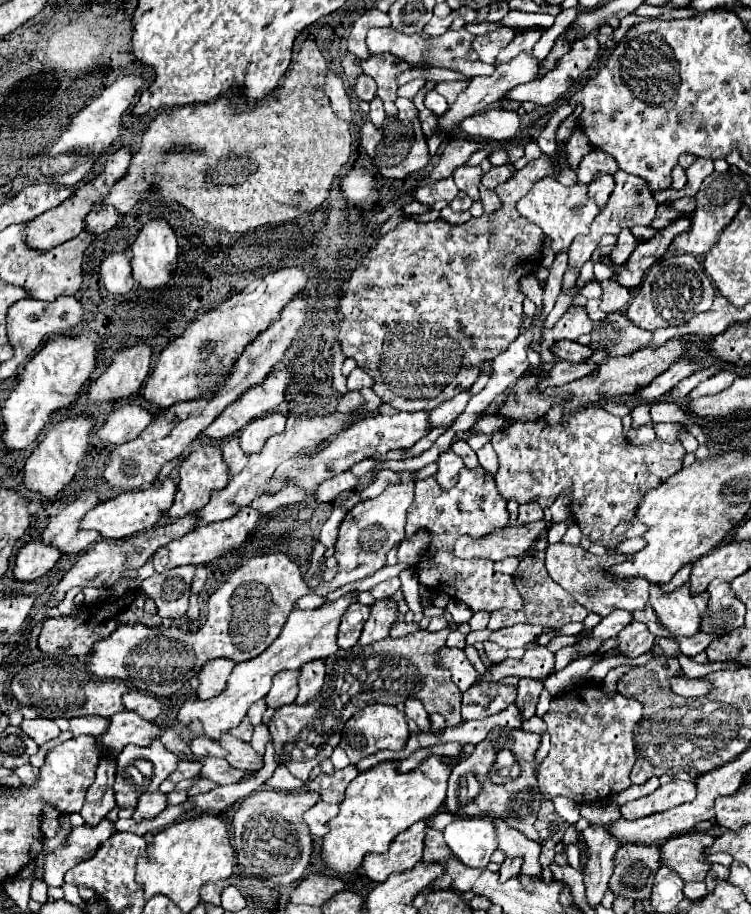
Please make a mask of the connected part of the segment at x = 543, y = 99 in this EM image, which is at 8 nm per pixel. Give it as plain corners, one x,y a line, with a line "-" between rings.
588,35
584,39
578,39
570,51
556,61
556,67
542,77
522,83
510,93
506,93
506,99
514,101
532,101
536,105
552,105
558,101
560,95
566,93
566,89
572,85
574,79
578,79
594,61
598,53
598,41
596,35

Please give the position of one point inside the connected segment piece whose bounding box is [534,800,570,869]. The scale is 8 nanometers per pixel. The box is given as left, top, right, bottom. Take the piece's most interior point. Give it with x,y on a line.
551,827

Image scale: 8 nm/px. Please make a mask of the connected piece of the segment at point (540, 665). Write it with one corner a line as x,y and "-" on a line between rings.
546,647
526,651
522,659
504,659
486,667
486,673
478,675
476,683
500,681
504,677
532,677
544,681
554,669
554,655

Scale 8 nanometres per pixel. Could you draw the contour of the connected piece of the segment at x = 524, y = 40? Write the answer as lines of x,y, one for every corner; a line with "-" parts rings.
536,25
536,27
530,27
530,29
526,29
526,31
522,31
520,35
516,35
516,39
512,41
512,45
496,57
496,63
494,63
494,65
500,65
500,63
504,63
504,61
510,61
512,57
516,57
518,51
532,49
532,47
538,43
538,39
542,37
542,33
544,33
544,27
538,27
538,25

